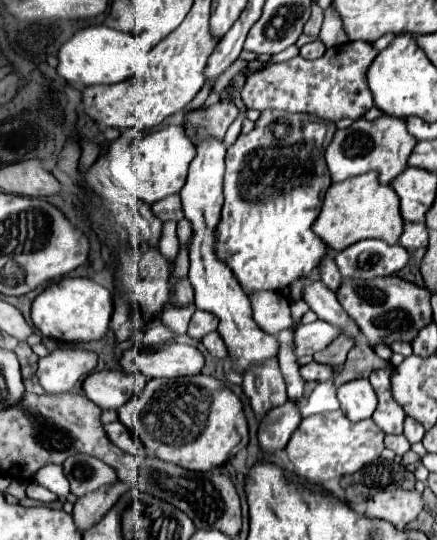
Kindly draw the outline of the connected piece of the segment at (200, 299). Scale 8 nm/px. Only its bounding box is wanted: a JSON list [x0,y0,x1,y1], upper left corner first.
[182,136,278,374]

